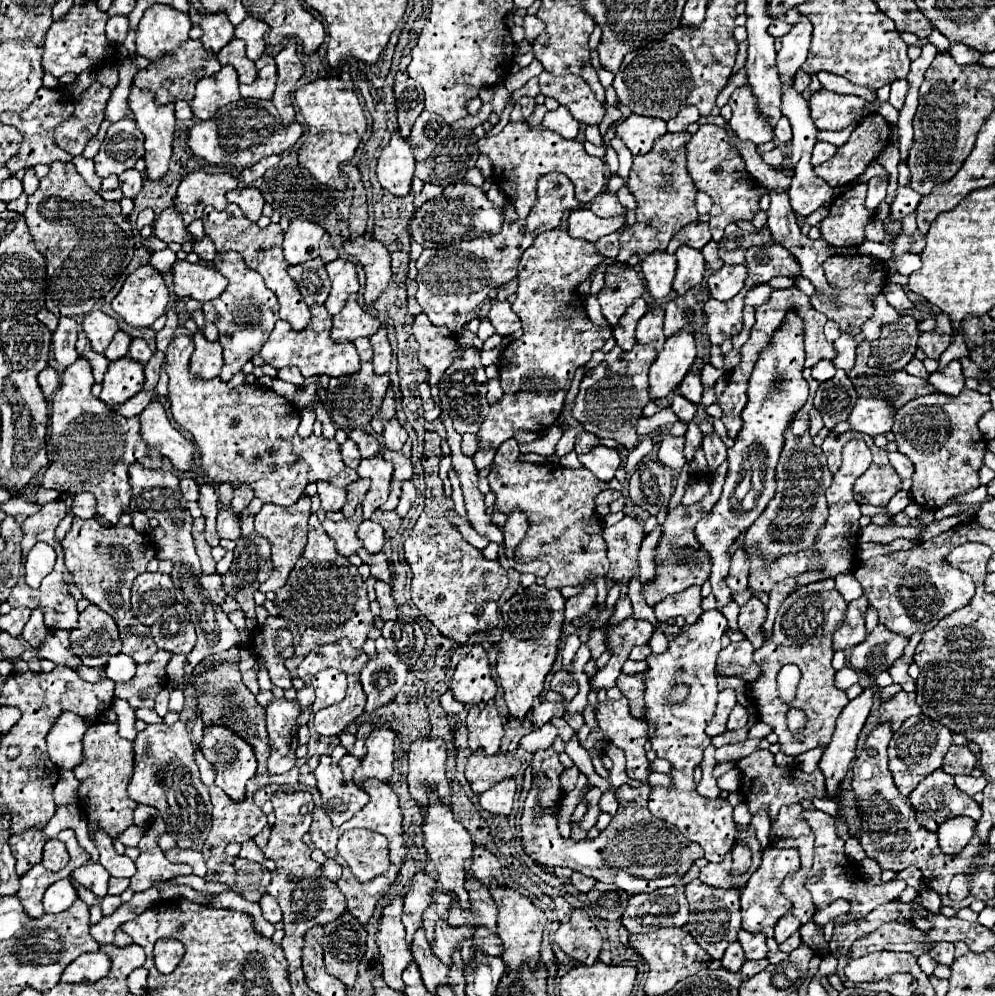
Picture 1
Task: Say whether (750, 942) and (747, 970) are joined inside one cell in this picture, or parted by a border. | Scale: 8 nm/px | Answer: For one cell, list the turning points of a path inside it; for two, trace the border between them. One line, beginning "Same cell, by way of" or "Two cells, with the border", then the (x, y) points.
Two cells, with the border (747, 959), (759, 960), (767, 957)

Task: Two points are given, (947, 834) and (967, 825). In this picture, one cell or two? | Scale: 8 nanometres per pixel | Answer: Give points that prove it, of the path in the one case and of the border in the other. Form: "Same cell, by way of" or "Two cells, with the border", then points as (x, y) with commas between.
Same cell, by way of (957, 829)

